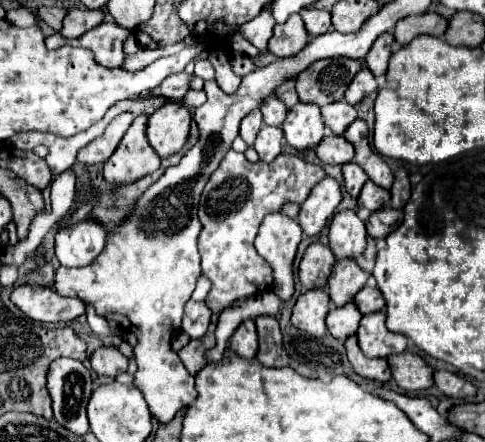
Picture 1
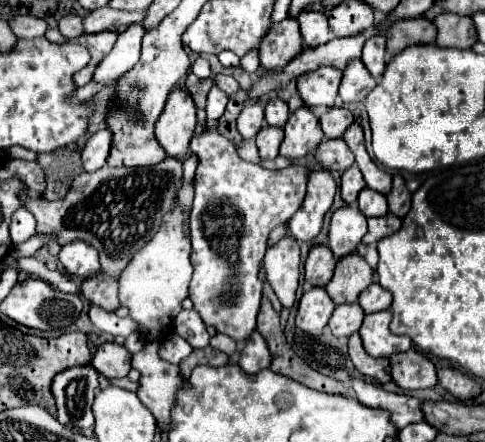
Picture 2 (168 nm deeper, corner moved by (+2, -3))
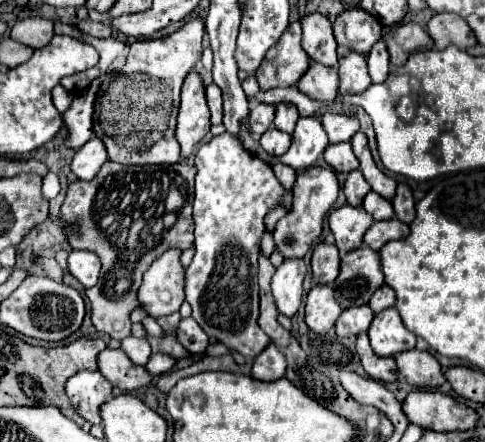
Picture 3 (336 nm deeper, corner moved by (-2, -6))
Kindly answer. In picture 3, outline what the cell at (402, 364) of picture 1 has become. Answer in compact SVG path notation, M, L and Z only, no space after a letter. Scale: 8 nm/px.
M406 350L394 356L398 362L398 372L408 380L408 384L418 388L440 388L446 380L440 362L430 352Z

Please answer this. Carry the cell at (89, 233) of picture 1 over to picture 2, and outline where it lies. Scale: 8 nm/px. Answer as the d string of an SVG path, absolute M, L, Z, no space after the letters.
M74 241L74 243L62 245L58 259L68 273L78 275L80 279L88 279L100 267L98 251L94 247L90 247L90 243L84 243L84 241Z

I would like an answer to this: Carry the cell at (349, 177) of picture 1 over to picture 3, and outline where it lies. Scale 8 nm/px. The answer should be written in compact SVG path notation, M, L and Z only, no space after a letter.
M354 170L348 174L346 182L344 182L344 194L350 206L362 206L364 196L370 192L370 184L366 182L366 178L362 178L360 170Z

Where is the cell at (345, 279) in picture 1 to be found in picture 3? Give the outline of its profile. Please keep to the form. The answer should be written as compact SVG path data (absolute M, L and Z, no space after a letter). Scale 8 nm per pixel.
M362 246L342 258L340 274L334 282L334 296L342 308L368 304L374 290L384 284L380 256L376 250Z

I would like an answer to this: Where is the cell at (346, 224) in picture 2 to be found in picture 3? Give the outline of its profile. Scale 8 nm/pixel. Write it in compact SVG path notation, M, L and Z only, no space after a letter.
M344 204L328 216L328 226L336 236L336 246L342 254L362 246L364 232L372 226L374 218L364 208L354 208Z

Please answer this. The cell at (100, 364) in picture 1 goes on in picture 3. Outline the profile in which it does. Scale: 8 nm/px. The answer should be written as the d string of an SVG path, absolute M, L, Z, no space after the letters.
M106 348L98 358L98 370L112 386L120 388L122 392L134 392L138 388L148 386L152 380L148 370L144 366L136 366L134 362L130 362L124 350Z

